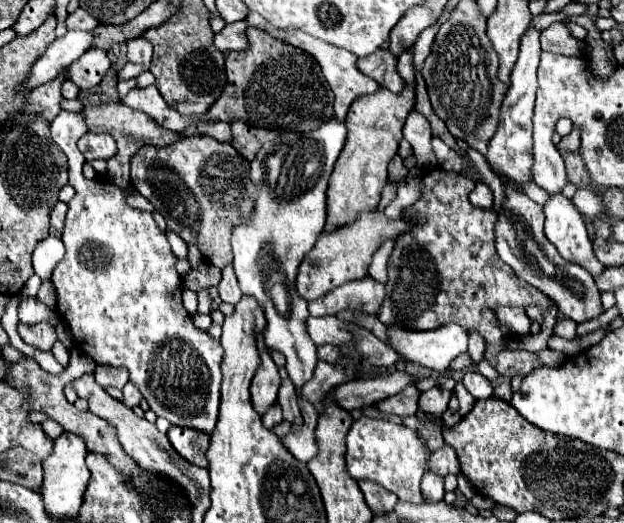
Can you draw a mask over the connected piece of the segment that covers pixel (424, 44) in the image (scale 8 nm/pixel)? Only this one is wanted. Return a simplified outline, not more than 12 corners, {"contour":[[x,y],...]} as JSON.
{"contour":[[440,25],[428,27],[414,43],[413,63],[422,69]]}

